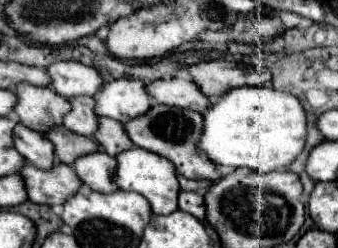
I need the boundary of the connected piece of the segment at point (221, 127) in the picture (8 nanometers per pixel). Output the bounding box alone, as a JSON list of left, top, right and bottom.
[197,87,307,173]

